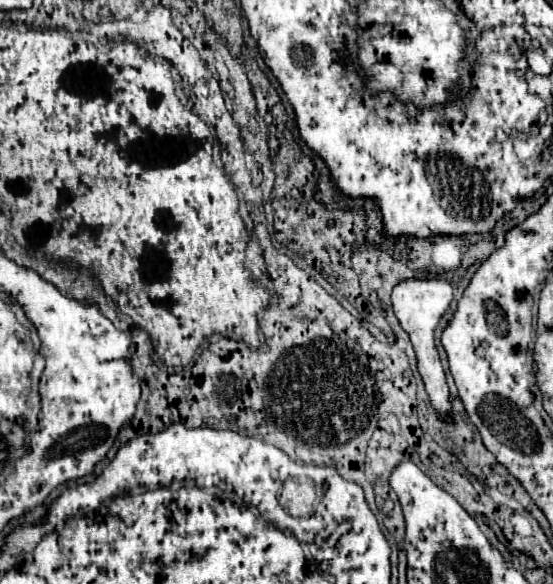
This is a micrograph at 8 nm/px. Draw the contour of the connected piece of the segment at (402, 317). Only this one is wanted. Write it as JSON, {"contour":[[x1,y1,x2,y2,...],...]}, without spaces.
{"contour":[[407,279,407,281,401,281,399,285,395,285,391,299,393,299,393,309,395,309,395,315,401,323,401,327,411,337,411,343,413,343,413,349,415,349,415,355,419,361,419,373,423,377,431,405,433,405,433,409,437,409,437,413,441,413,441,417,449,417,449,413,451,413,449,387,445,381,445,371,443,371,443,365,441,365,441,359,439,359,439,353,435,347,435,335,433,333,435,333,441,317,445,315,445,311,451,305,453,289,443,279,423,279,423,281]]}

